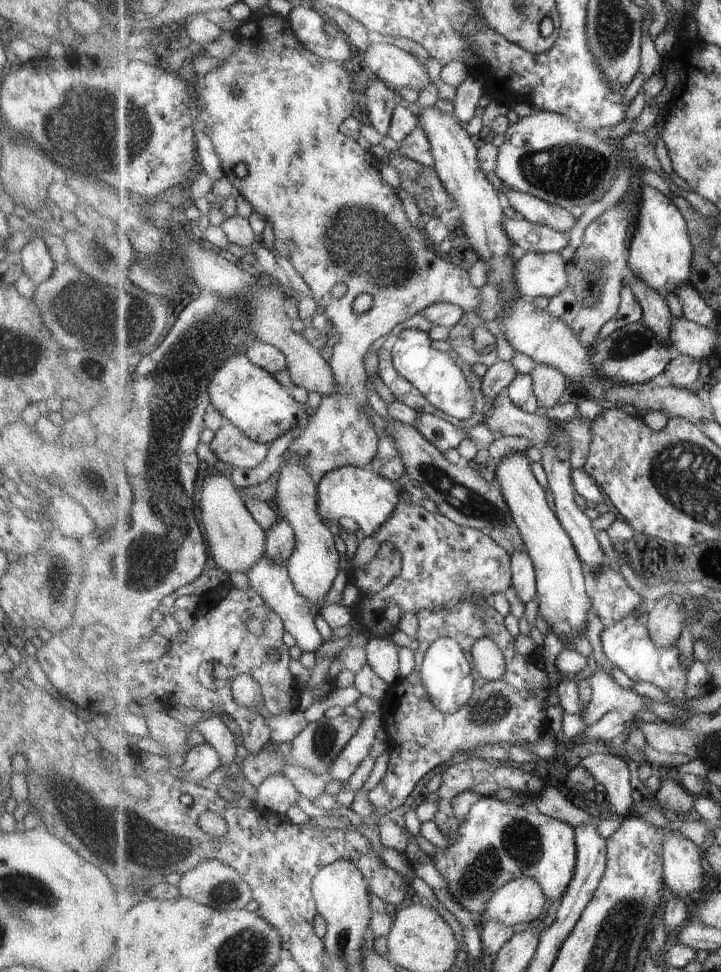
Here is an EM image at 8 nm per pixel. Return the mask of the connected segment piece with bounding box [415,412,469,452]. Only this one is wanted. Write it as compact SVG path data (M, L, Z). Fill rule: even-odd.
M419 412L415 428L443 452L450 448L456 449L463 442L463 438L469 438L469 434L462 428L457 428L451 422L427 412Z

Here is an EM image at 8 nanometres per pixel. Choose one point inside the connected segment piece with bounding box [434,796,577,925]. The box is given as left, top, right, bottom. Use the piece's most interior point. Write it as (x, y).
(500, 841)

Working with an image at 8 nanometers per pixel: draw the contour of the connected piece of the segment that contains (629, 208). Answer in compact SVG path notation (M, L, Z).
M633 196L619 200L613 209L607 210L586 226L581 245L575 250L574 255L568 261L569 284L565 292L550 299L545 310L553 316L561 318L575 334L577 338L590 350L602 337L601 332L605 324L617 316L621 306L621 290L623 290L624 278L630 266L630 238L632 237L635 222L633 221Z

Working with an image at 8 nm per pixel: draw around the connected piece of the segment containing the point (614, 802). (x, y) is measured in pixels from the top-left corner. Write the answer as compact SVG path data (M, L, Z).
M594 753L583 757L578 764L585 766L597 783L601 783L617 819L630 814L635 789L631 786L631 772L623 753Z

